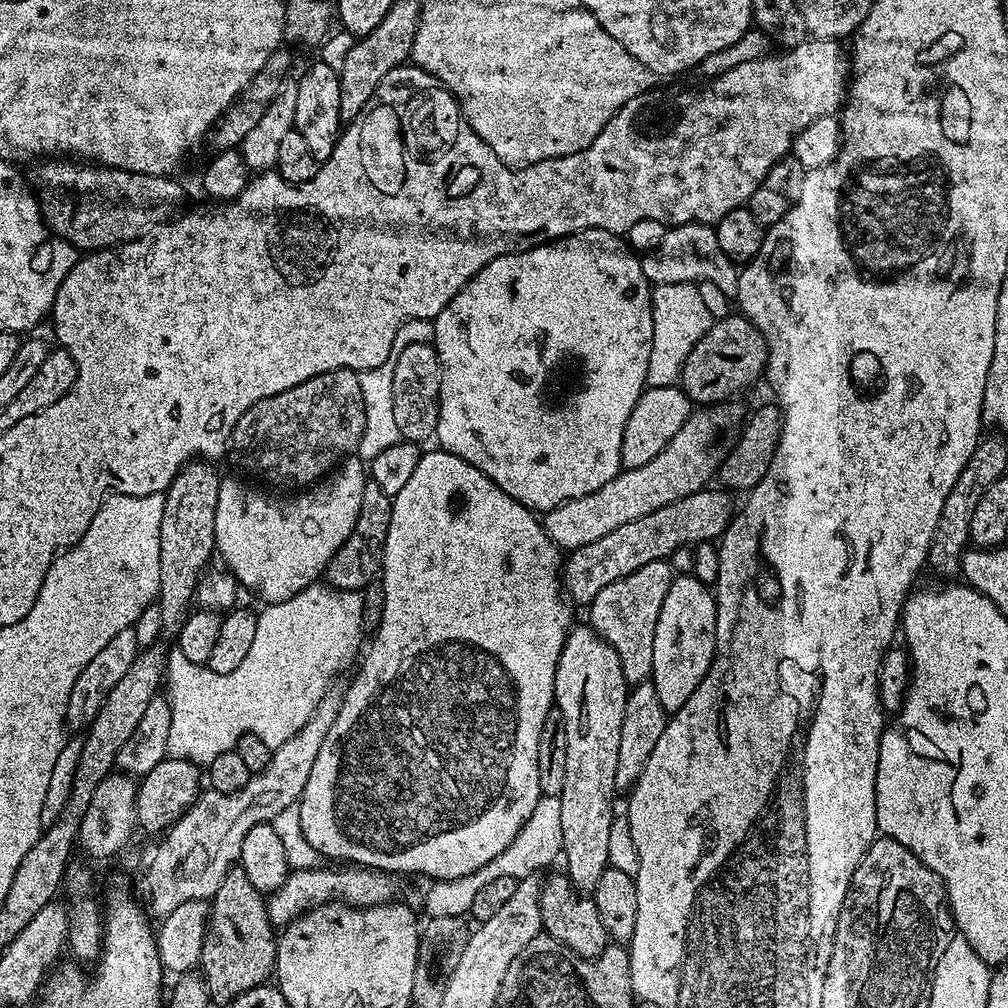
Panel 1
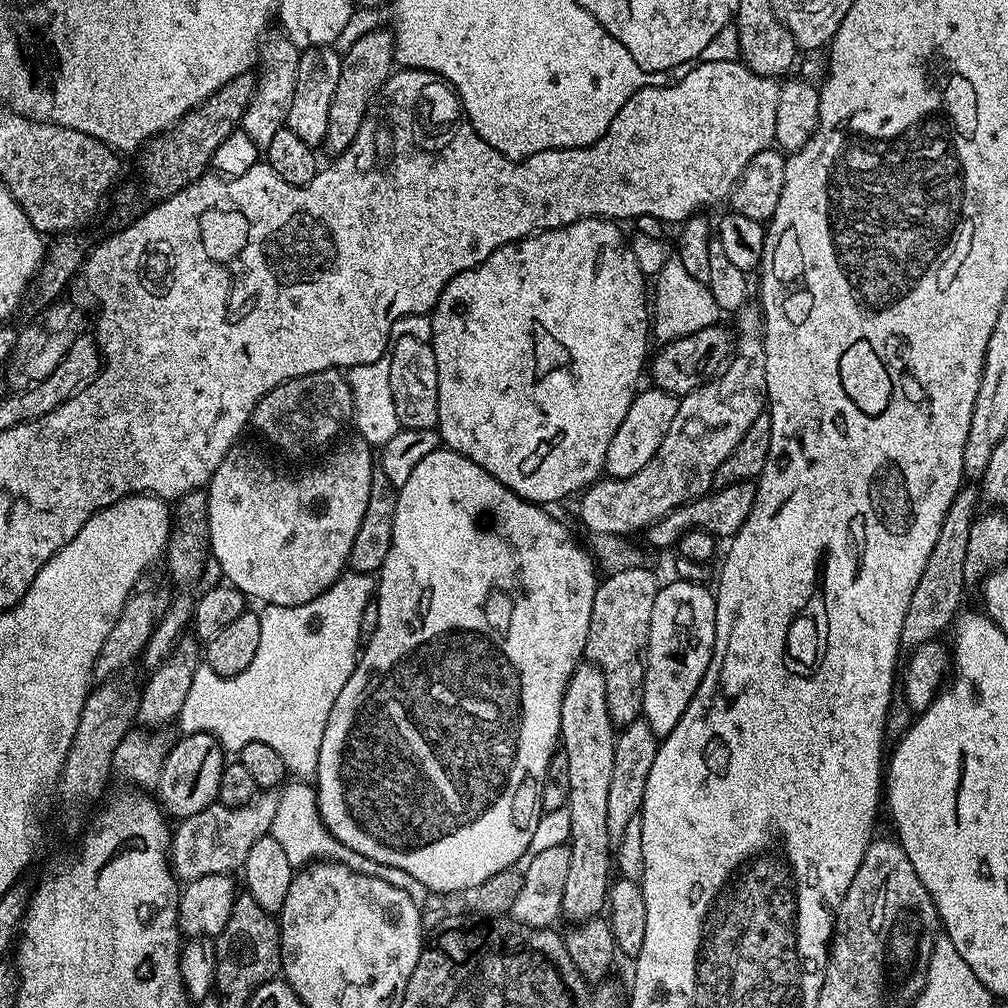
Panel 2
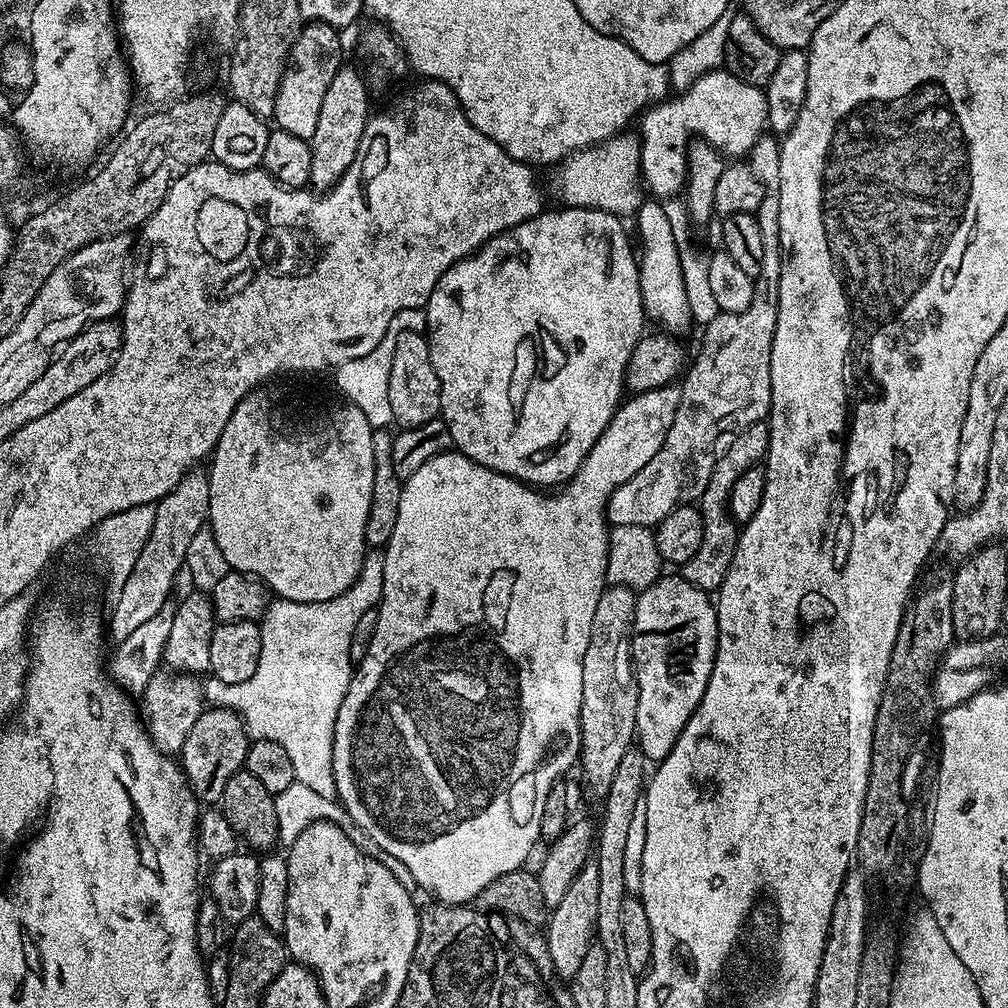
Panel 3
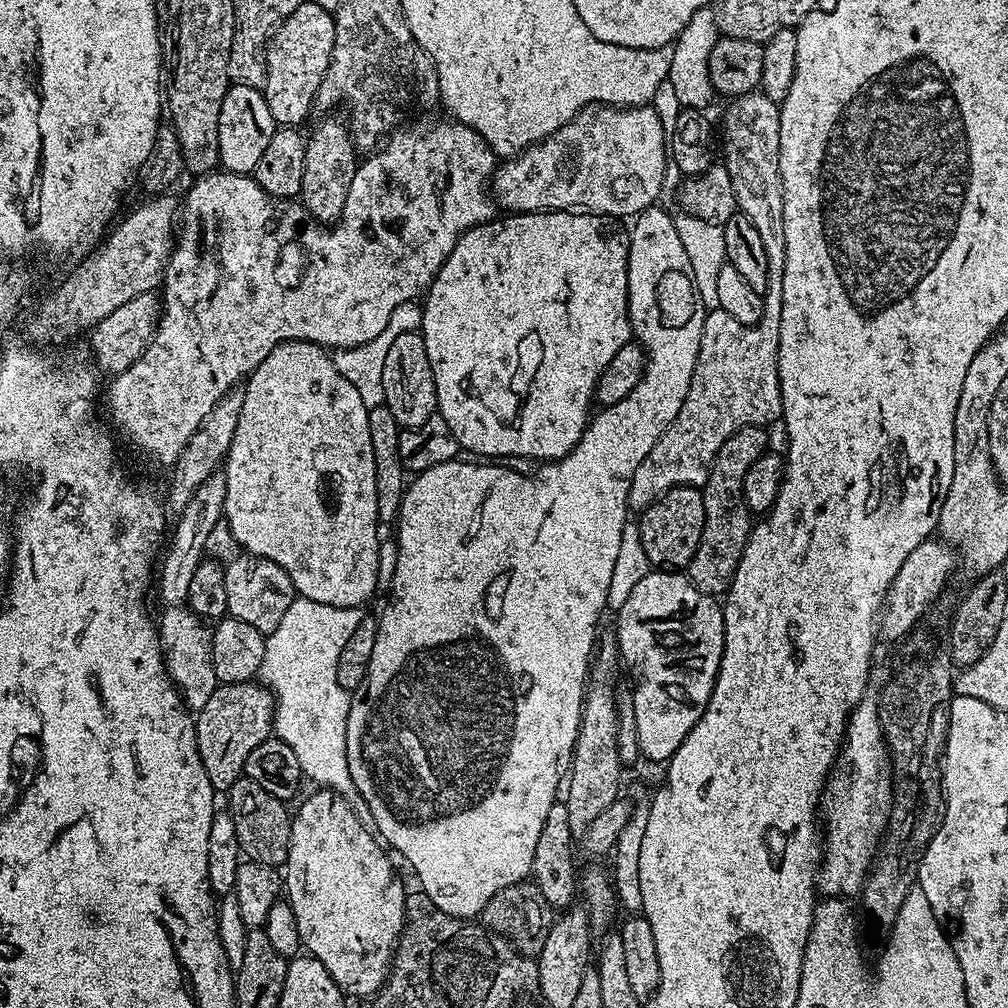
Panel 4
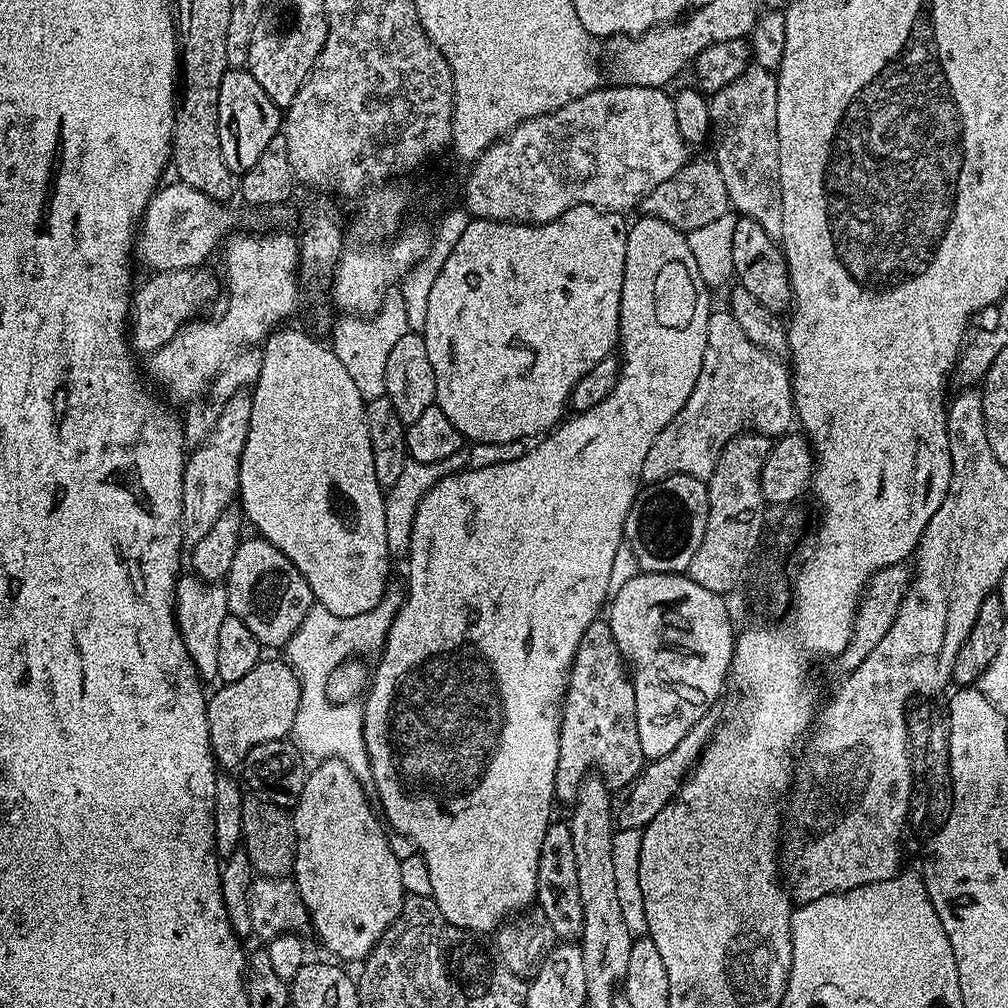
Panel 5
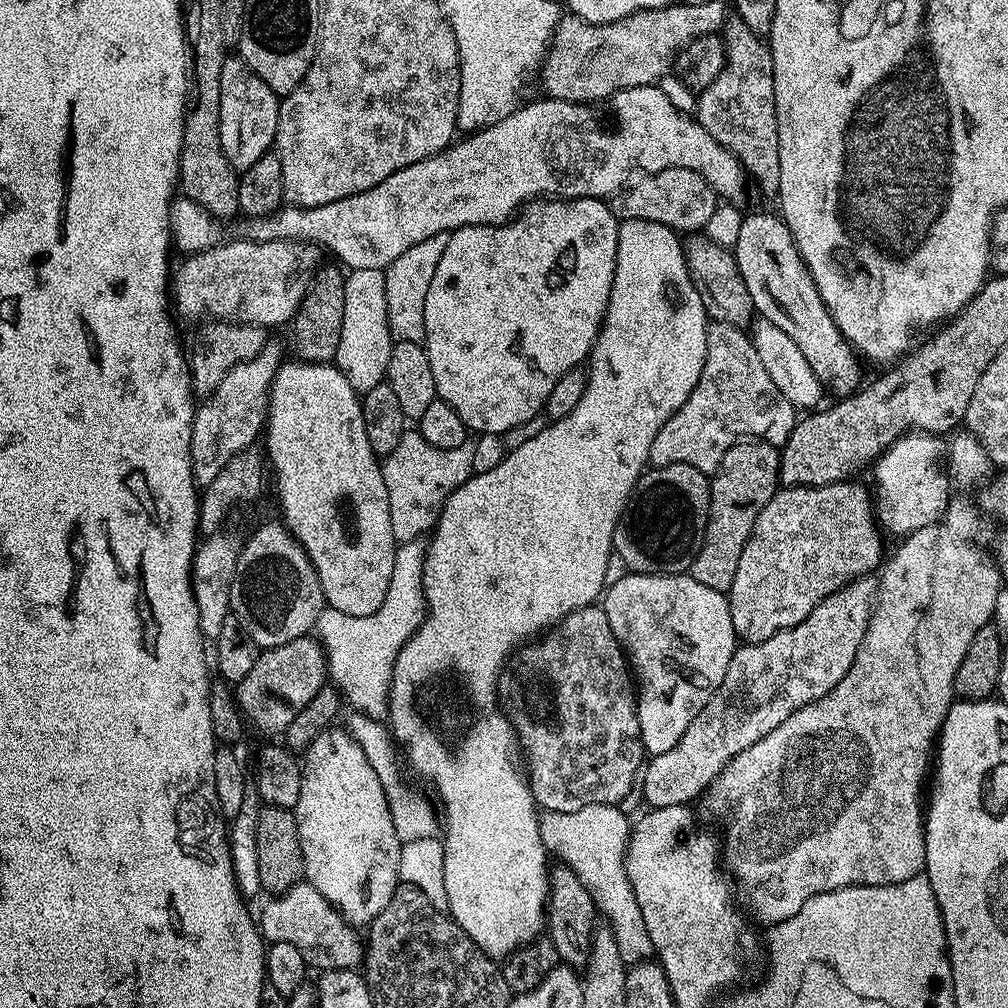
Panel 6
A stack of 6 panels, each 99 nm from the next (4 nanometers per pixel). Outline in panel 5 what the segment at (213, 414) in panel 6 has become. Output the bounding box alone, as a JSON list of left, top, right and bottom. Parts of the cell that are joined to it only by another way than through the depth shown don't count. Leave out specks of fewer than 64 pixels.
[182,391,251,550]

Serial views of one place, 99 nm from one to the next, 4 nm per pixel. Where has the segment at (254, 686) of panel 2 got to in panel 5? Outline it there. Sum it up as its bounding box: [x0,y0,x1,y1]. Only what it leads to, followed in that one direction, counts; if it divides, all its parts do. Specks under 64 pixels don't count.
[286,586,404,773]

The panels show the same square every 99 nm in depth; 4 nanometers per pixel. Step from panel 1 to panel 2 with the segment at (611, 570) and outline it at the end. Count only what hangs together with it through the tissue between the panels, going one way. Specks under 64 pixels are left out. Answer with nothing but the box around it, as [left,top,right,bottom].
[646,480,756,549]

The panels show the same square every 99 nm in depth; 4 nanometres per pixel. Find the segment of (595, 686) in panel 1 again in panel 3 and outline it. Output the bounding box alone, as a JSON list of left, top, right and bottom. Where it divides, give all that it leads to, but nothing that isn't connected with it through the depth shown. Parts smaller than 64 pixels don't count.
[546,862,598,982]

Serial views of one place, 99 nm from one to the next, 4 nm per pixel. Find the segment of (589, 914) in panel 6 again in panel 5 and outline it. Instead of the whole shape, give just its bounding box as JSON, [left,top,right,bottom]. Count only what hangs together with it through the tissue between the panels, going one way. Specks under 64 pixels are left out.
[535,823,582,942]

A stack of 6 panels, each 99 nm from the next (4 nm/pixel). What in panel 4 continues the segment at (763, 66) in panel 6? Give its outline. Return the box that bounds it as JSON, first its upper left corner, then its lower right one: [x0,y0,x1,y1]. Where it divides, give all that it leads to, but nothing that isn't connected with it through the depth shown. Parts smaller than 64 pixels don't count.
[724,91,786,274]

